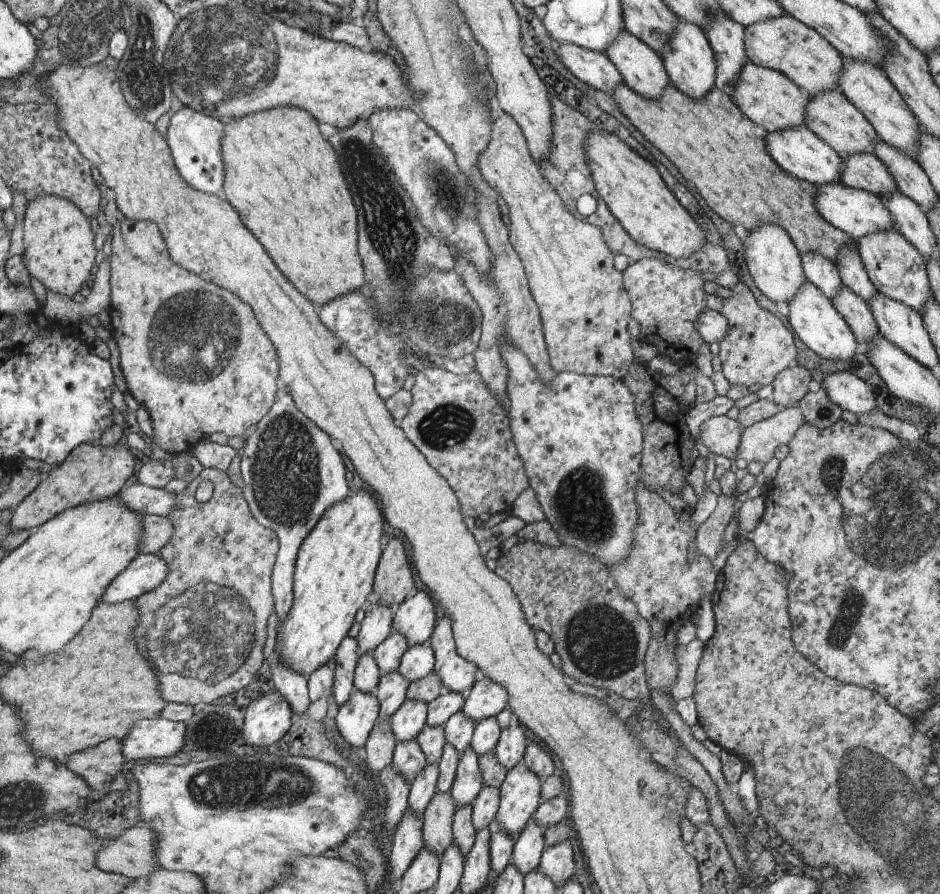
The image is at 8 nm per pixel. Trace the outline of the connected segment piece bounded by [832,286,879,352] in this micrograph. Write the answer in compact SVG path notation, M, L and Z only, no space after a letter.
M844 286L832 302L848 324L857 344L860 346L860 351L868 351L869 341L879 334L876 320L873 318L868 304Z

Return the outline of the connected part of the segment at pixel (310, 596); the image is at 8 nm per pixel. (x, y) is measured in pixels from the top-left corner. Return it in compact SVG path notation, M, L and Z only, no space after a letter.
M364 490L353 492L328 510L320 528L304 540L295 565L295 606L288 620L279 624L275 650L280 664L288 664L307 678L335 658L340 643L348 636L354 616L372 592L372 578L378 571L382 538L382 516L376 500Z

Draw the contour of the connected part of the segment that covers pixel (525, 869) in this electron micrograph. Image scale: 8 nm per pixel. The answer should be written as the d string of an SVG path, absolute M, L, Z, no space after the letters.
M535 820L515 840L511 864L524 876L533 872L540 862L540 854L544 852L544 827L535 824Z

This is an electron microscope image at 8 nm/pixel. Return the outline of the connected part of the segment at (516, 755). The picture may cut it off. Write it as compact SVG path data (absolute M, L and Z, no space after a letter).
M518 722L501 730L495 749L496 759L508 772L523 761L526 749L526 736Z

